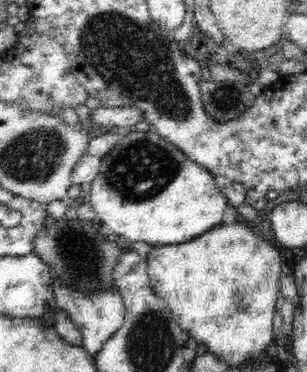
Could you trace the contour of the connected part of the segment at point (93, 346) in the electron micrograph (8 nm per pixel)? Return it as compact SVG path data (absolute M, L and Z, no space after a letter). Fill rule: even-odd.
M54 275L54 295L56 306L59 310L67 313L69 319L76 323L76 326L82 331L82 348L91 355L96 356L104 342L118 330L125 320L125 304L121 293L117 289L109 289L100 293L86 296L80 291L72 291L70 287L58 287L58 280Z

